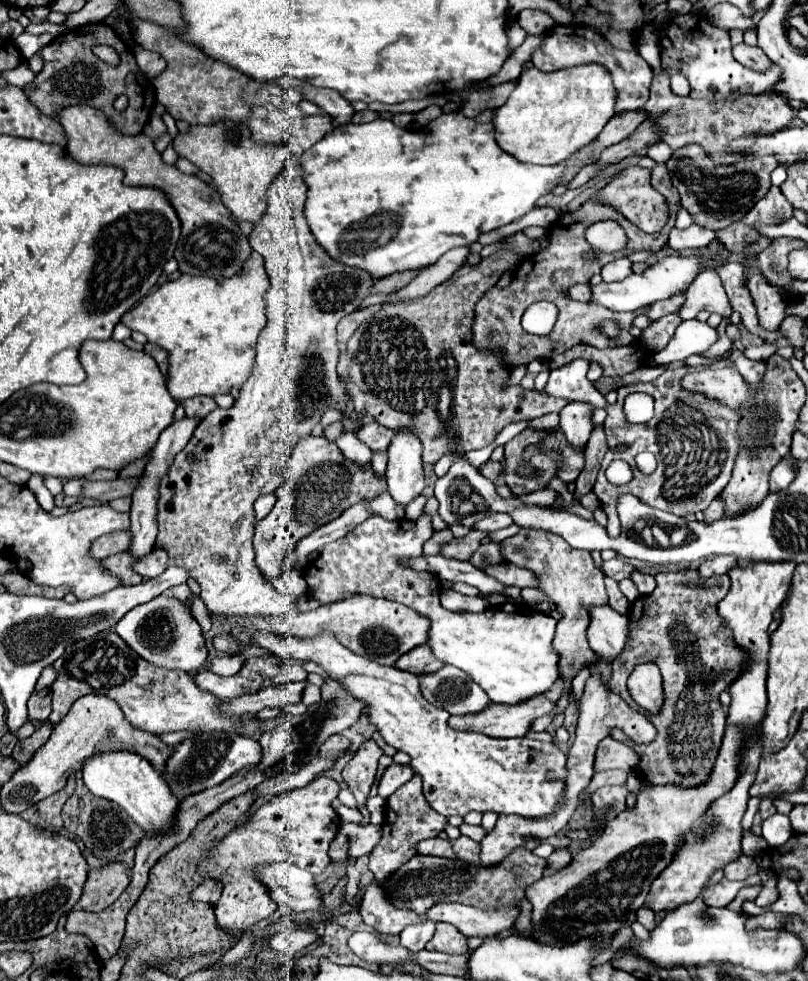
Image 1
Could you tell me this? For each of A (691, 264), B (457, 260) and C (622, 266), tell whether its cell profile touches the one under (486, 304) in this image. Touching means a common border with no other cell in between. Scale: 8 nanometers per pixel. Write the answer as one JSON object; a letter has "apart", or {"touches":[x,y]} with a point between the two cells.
{"A":{"touches":[614,310]},"B":"apart","C":{"touches":[611,260]}}

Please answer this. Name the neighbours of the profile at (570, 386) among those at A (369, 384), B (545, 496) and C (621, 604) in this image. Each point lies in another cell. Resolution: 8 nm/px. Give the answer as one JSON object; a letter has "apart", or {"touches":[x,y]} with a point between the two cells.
{"A":{"touches":[558,397]},"B":"apart","C":"apart"}

